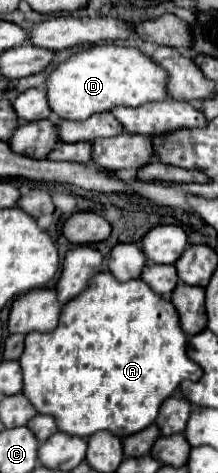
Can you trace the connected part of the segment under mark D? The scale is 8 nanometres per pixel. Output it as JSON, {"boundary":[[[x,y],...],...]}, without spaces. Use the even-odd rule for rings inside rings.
{"boundary":[[[91,45],[73,53],[67,61],[59,63],[45,81],[47,101],[53,113],[61,119],[83,121],[93,113],[111,111],[117,105],[139,107],[149,101],[165,99],[167,73],[155,65],[143,51],[121,45]]]}

